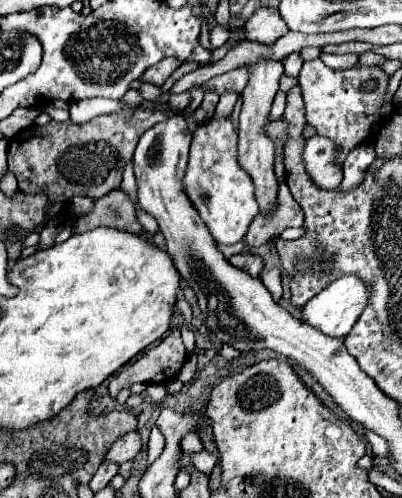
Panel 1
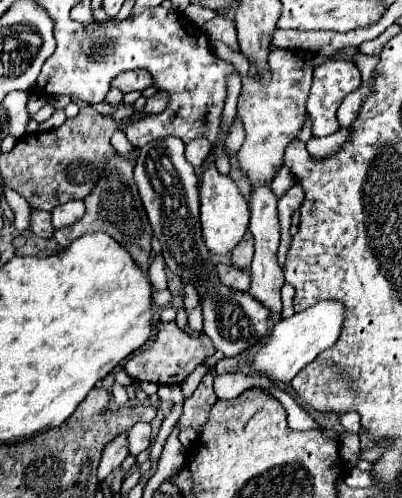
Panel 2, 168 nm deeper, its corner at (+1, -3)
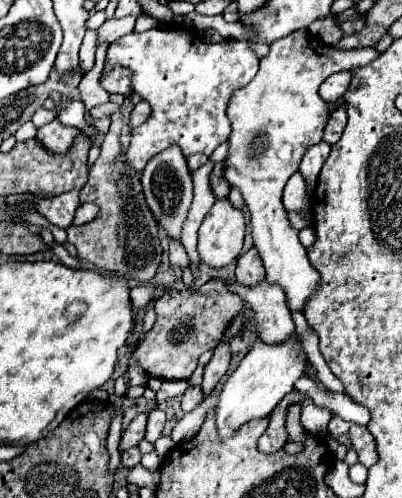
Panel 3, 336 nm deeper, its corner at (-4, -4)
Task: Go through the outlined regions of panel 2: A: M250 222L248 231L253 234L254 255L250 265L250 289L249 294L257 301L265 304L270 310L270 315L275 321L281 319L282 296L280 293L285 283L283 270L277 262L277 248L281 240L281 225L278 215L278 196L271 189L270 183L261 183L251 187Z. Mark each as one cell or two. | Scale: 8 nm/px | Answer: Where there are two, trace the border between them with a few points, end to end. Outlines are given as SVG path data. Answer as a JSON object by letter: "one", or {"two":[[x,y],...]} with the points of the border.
{"A":"one"}

